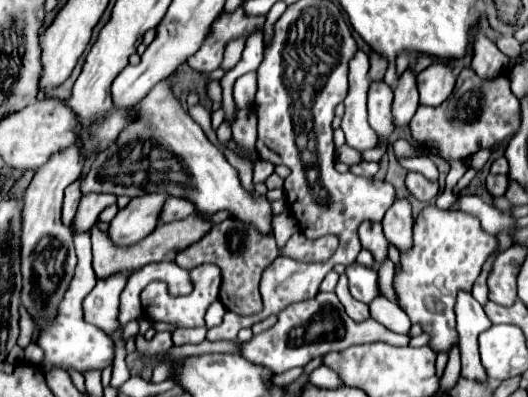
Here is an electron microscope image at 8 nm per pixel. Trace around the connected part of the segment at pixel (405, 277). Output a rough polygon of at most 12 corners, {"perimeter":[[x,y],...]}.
{"perimeter":[[425,207],[395,291],[431,349],[457,341],[495,237],[465,211]]}

